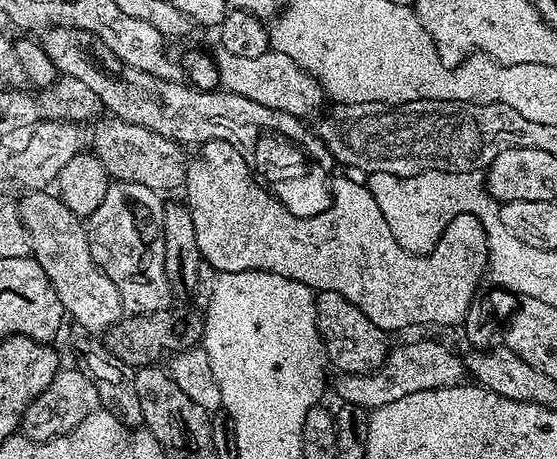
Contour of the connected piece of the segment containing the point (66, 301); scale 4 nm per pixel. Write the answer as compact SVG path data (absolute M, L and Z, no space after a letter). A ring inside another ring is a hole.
M48 189L32 190L30 194L20 195L16 208L31 236L32 257L37 259L43 272L47 272L47 280L51 280L51 284L59 296L62 311L68 317L70 314L77 321L76 325L87 332L93 332L92 330L104 332L114 326L116 322L121 321L123 307L115 284L111 284L109 277L95 264L95 260L91 256L91 248L87 244L85 226L61 203L56 193L50 192Z

